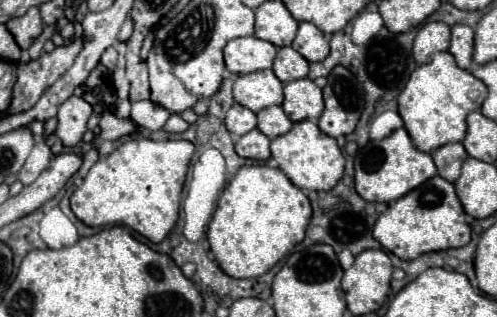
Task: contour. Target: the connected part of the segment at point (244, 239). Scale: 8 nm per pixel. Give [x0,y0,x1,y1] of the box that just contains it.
[207,164,311,278]

